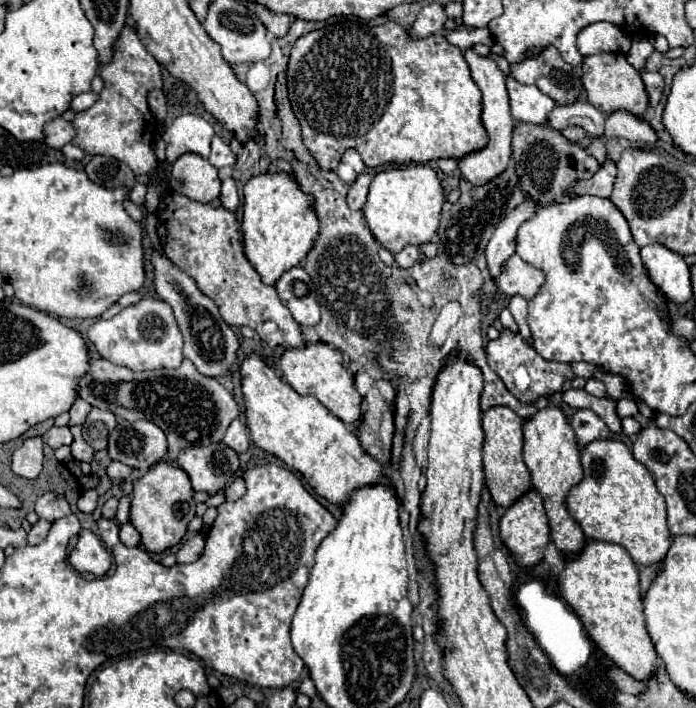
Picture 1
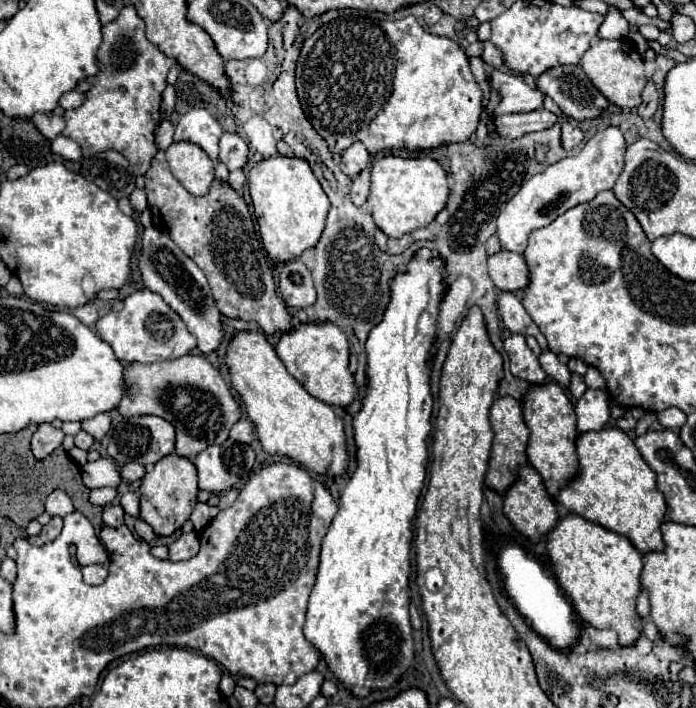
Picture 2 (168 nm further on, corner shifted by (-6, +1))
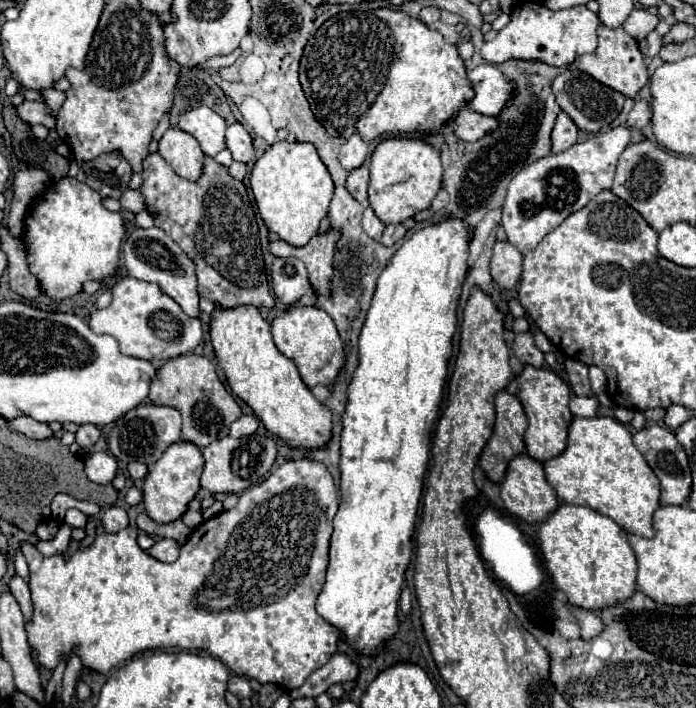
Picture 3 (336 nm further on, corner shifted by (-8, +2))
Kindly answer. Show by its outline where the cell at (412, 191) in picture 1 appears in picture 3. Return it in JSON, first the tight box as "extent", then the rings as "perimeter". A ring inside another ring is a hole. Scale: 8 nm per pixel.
{"extent":[369,138,443,224],"perimeter":[[[387,138],[371,156],[369,204],[383,224],[403,224],[407,218],[431,206],[441,188],[441,180],[443,168],[439,152],[433,146],[413,138]]]}

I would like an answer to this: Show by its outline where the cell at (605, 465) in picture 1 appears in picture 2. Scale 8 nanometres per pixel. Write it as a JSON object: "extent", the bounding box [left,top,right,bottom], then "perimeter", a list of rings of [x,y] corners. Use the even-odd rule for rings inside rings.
{"extent":[557,429,665,553],"perimeter":[[[601,429],[577,435],[577,475],[557,493],[557,503],[569,513],[581,515],[609,531],[625,535],[641,553],[663,551],[661,523],[665,521],[665,497],[655,485],[655,473],[643,461],[635,443],[621,429]]]}

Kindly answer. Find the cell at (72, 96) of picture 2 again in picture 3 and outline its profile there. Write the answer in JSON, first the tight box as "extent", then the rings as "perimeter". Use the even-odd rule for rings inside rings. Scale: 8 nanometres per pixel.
{"extent":[43,88,65,114],"perimeter":[[[49,88],[49,90],[45,90],[43,92],[43,98],[45,98],[45,106],[49,108],[49,112],[53,112],[53,114],[57,114],[59,112],[59,108],[63,106],[63,102],[65,102],[65,92],[61,92],[61,90],[55,90],[55,88]]]}

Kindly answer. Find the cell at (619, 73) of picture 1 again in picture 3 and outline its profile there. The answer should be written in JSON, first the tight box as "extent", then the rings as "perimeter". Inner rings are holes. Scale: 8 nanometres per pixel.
{"extent":[577,24,649,98],"perimeter":[[[603,24],[597,30],[599,34],[599,46],[593,54],[583,54],[579,56],[577,68],[587,72],[589,76],[593,76],[597,82],[621,92],[627,98],[635,98],[635,94],[647,84],[649,74],[647,74],[647,64],[643,60],[643,54],[639,52],[639,46],[635,42],[635,38],[631,38],[623,28],[605,28]]]}

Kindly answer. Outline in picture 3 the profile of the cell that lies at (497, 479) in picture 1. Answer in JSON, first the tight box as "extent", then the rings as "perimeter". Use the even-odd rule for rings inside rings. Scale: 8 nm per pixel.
{"extent":[479,390,527,484],"perimeter":[[[501,390],[497,396],[495,396],[495,410],[497,410],[497,422],[495,422],[495,430],[493,430],[493,436],[489,438],[487,446],[483,448],[481,456],[479,456],[479,466],[481,470],[485,472],[485,476],[499,484],[507,472],[507,466],[509,462],[523,454],[525,452],[525,444],[523,444],[523,436],[525,436],[525,430],[527,430],[527,416],[523,412],[523,406],[519,402],[519,398],[507,390]]]}

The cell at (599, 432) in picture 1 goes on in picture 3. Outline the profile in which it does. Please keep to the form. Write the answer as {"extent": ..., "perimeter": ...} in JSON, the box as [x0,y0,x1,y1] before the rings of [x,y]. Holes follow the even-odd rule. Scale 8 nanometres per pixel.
{"extent":[569,394,599,418],"perimeter":[[[591,394],[591,396],[573,396],[571,402],[569,402],[569,408],[571,408],[573,416],[595,418],[597,408],[599,408],[599,400],[597,400],[595,394]]]}

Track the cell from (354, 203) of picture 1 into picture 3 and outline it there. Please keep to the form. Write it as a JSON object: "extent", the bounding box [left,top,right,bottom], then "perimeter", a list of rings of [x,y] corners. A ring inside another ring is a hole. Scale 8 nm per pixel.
{"extent":[347,160,369,202],"perimeter":[[[365,160],[361,168],[351,170],[347,176],[347,190],[357,202],[367,200],[367,186],[369,186],[369,160]]]}

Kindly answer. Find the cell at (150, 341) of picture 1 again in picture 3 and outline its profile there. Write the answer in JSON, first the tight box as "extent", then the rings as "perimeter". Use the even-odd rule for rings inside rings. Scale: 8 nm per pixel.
{"extent":[89,276,201,364],"perimeter":[[[131,276],[117,282],[111,290],[113,302],[91,314],[89,326],[97,334],[113,336],[125,356],[141,358],[151,364],[165,362],[169,358],[193,352],[201,344],[201,320],[193,320],[181,312],[179,304],[165,296],[157,284],[133,280]]]}

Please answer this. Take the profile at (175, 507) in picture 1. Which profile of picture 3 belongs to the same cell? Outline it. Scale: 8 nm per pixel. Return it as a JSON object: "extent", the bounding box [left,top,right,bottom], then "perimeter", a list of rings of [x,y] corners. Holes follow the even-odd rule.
{"extent":[143,442,203,524],"perimeter":[[[189,442],[171,444],[163,452],[163,456],[149,468],[149,474],[145,476],[143,504],[147,516],[159,524],[169,524],[173,520],[179,520],[185,514],[187,504],[195,498],[199,490],[201,472],[203,472],[203,456],[195,444]]]}

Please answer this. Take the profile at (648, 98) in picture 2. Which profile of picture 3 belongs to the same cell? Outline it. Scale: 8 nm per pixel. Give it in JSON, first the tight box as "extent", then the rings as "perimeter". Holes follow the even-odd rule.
{"extent":[627,100,651,128],"perimeter":[[[637,100],[633,110],[629,112],[629,118],[627,118],[627,126],[629,128],[643,128],[651,122],[651,106],[647,100]]]}

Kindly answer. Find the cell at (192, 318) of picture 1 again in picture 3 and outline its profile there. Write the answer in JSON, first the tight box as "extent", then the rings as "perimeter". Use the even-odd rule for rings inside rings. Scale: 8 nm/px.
{"extent":[123,226,201,318],"perimeter":[[[153,226],[153,228],[137,228],[135,232],[131,232],[123,244],[123,258],[125,258],[125,268],[129,272],[129,276],[137,278],[137,280],[145,280],[145,282],[155,282],[159,284],[159,288],[171,296],[187,316],[191,318],[199,318],[201,310],[199,310],[199,290],[197,290],[197,274],[195,274],[195,264],[193,260],[171,240],[171,236],[167,232],[163,232],[161,228]]]}

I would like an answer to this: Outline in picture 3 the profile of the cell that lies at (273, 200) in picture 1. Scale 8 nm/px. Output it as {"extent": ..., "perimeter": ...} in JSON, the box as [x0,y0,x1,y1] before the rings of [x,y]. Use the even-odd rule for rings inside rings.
{"extent":[249,142,333,246],"perimeter":[[[309,142],[273,144],[255,162],[249,186],[267,230],[291,246],[305,246],[319,232],[333,198],[333,180]]]}

